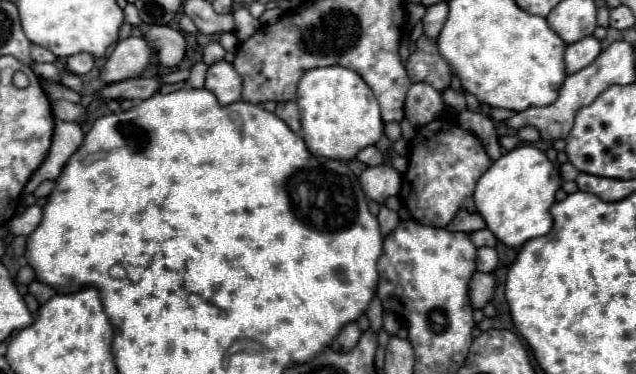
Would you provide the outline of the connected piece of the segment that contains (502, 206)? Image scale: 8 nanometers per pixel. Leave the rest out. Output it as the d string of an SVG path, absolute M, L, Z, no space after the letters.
M518 146L500 156L478 180L474 192L476 212L484 218L486 228L494 232L502 244L520 248L524 242L550 232L552 216L548 208L554 204L554 194L560 184L560 174L542 150L534 146Z

